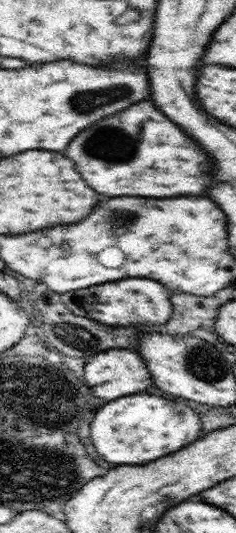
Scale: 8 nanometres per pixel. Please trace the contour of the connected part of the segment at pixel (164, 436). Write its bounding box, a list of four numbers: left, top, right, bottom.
[91,395,201,465]

